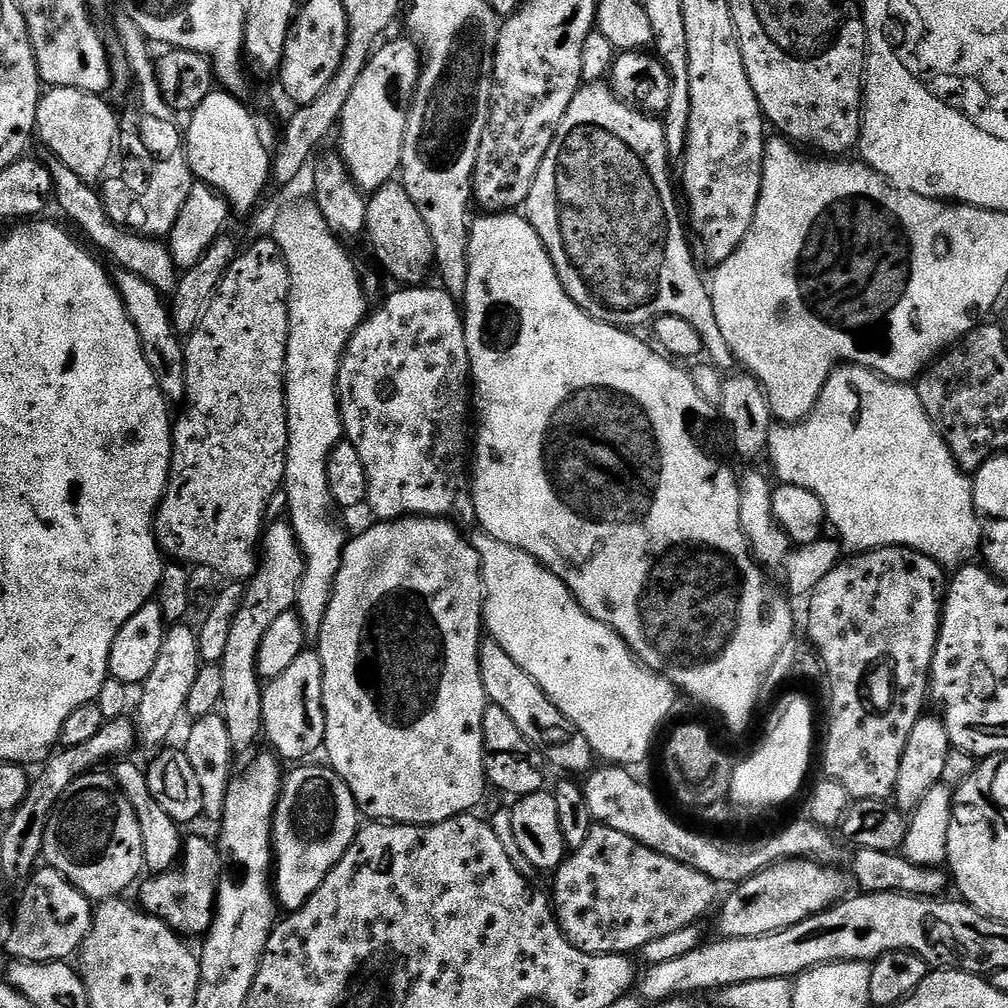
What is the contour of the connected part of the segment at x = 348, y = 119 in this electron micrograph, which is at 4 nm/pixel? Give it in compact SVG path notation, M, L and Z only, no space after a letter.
M408 40L384 42L373 51L340 115L340 154L360 191L365 194L376 192L382 185L397 179L400 172L408 125L406 105L413 99L422 68L421 49Z

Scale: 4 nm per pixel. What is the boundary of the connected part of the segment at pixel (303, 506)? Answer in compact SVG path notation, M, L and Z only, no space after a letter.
M314 202L308 204L292 204L280 217L276 220L276 233L274 233L276 245L282 250L288 269L292 275L292 297L288 299L288 367L286 369L286 391L288 394L288 469L284 475L284 482L282 485L283 495L288 495L288 508L292 511L290 515L290 523L296 531L296 538L300 543L300 549L304 552L304 577L300 583L298 590L298 598L294 605L295 611L299 612L300 620L304 623L305 633L309 637L319 637L320 627L324 621L326 610L330 606L330 598L332 597L332 587L336 585L336 575L340 569L340 563L344 557L344 545L346 543L346 535L342 529L336 525L336 520L332 517L334 513L334 505L332 502L332 495L330 494L330 486L328 485L328 459L334 450L334 446L338 446L342 442L344 436L344 419L340 417L340 364L344 361L344 351L350 342L350 338L358 330L358 326L364 321L365 316L369 315L370 307L368 308L368 296L364 293L364 284L360 281L360 272L356 269L354 261L348 257L348 252L343 243L332 233L330 226L326 222L326 218L322 214L322 210Z

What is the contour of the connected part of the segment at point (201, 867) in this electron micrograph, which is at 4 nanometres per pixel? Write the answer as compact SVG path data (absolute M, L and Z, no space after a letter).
M190 835L183 841L181 872L171 870L160 875L149 875L139 885L139 907L151 916L170 922L176 930L200 928L207 930L216 919L216 892L220 889L220 878L224 874L224 861L219 847L216 848L204 836Z

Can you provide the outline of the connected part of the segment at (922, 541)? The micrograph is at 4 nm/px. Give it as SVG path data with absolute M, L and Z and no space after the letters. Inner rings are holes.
M844 364L835 368L814 406L814 410L808 415L807 420L799 420L797 424L780 424L773 426L770 430L768 447L766 449L767 459L772 459L772 468L776 471L777 481L780 484L790 486L802 486L814 494L824 507L824 514L829 525L836 527L835 535L841 545L849 553L859 554L862 552L873 552L875 548L912 548L937 560L945 569L955 570L971 561L972 556L981 551L982 548L982 521L976 510L976 503L972 497L972 482L966 475L963 468L956 463L955 458L950 454L948 443L945 442L932 419L926 414L922 402L918 398L915 387L904 382L885 380L878 372L871 372L869 368L860 368L857 364Z

